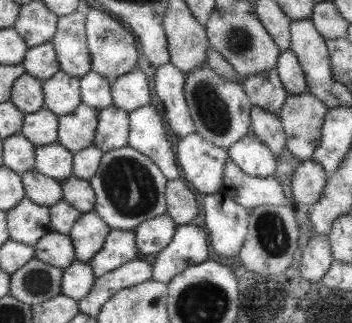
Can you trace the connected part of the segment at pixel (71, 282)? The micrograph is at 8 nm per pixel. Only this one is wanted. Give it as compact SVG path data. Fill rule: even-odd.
M76 259L72 266L65 269L63 274L63 289L61 294L81 301L86 298L95 286L97 276L92 265Z

